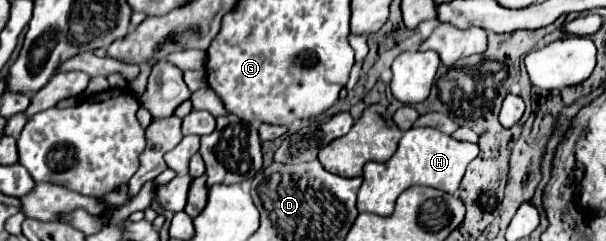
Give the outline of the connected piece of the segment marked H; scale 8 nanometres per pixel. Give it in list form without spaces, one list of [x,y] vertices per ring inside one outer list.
[[[413,127],[403,133],[395,155],[387,163],[367,163],[363,173],[363,185],[357,195],[359,213],[375,213],[387,217],[393,213],[395,199],[413,185],[427,185],[445,193],[455,193],[465,175],[467,165],[479,155],[475,143],[463,143],[451,135],[431,127]]]

